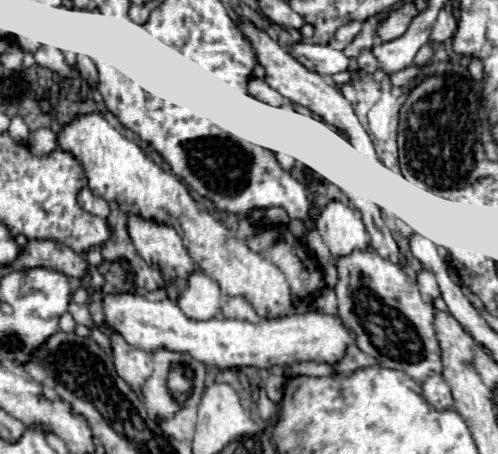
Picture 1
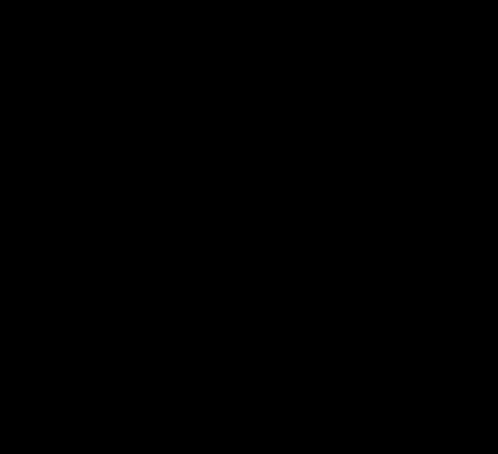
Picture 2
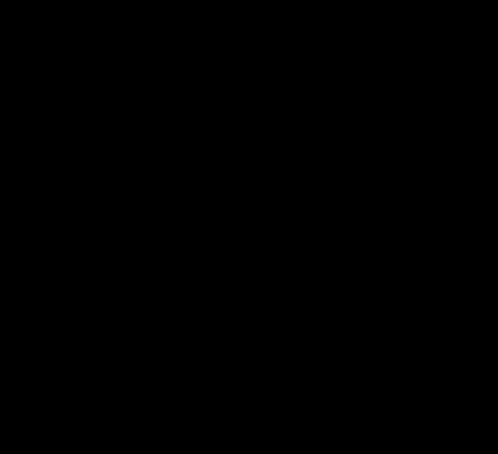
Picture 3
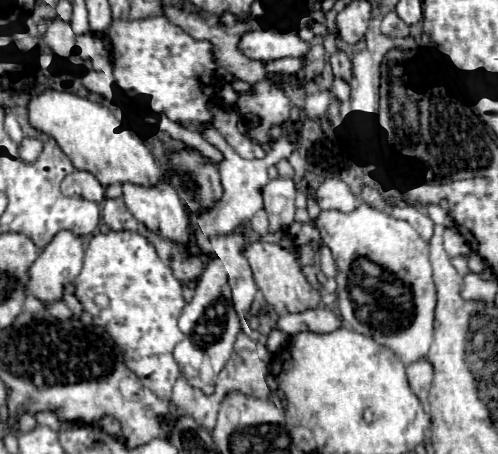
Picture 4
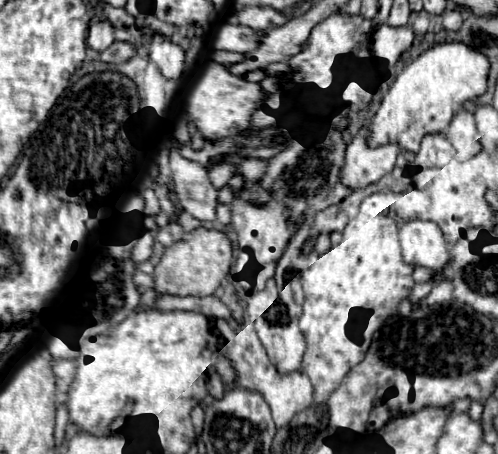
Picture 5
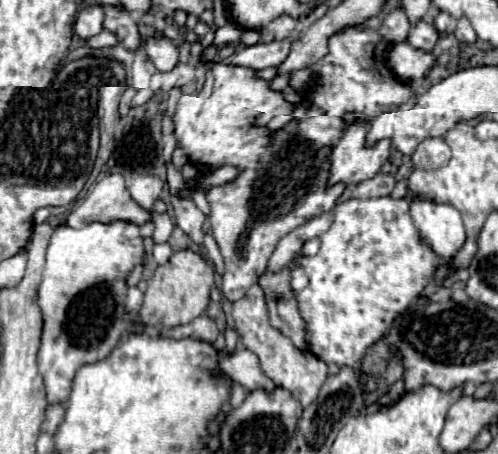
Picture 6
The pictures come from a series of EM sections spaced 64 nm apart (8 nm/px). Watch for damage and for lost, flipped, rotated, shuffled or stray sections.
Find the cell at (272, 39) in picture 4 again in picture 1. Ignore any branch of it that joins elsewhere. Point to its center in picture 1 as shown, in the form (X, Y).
(319, 59)

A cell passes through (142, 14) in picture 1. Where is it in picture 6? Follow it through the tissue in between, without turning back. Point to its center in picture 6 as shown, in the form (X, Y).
(414, 2)

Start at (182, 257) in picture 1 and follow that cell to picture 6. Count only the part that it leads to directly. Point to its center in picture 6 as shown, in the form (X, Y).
(352, 162)

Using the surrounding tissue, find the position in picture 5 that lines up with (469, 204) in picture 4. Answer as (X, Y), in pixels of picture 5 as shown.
(63, 239)

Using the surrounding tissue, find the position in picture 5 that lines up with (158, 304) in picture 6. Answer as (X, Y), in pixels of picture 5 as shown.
(166, 281)

